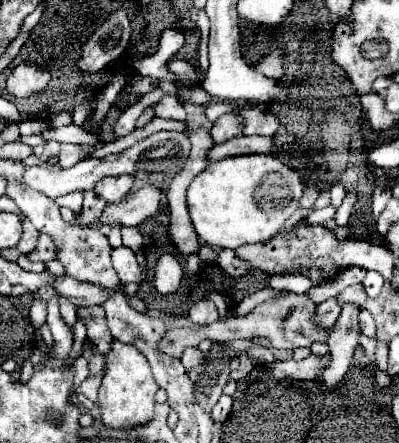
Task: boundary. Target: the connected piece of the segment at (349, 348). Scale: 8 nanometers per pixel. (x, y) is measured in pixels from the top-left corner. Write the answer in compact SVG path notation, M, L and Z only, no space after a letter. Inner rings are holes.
M344 303L342 313L334 325L334 333L330 335L328 347L330 347L330 357L332 363L324 369L322 375L322 385L326 389L334 389L348 373L352 365L352 355L358 347L358 313L360 309L354 303Z

